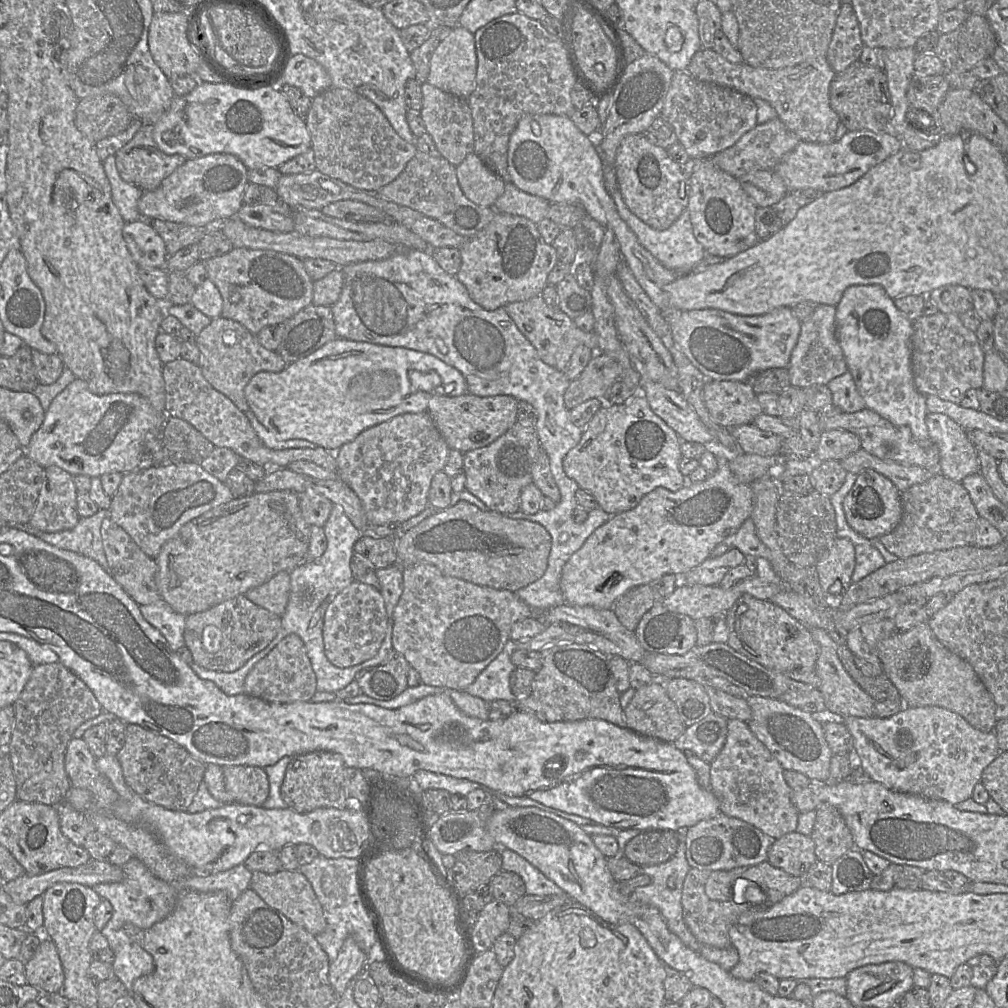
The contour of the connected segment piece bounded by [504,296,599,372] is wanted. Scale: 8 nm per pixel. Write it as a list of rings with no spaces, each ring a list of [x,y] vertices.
[[[541,296],[513,302],[504,307],[520,332],[534,346],[540,359],[558,371],[566,370],[573,351],[579,345],[587,346],[594,353],[599,352],[598,336],[594,331],[582,331],[564,312],[557,307],[549,307]]]

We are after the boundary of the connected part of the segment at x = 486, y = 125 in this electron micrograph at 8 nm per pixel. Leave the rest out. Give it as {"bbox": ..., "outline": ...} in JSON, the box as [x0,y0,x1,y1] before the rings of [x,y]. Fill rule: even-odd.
{"bbox":[467,12,576,183],"outline":[[[515,12],[513,14],[507,14],[496,18],[486,24],[485,26],[479,28],[474,33],[475,47],[477,55],[477,75],[476,75],[476,87],[472,94],[467,99],[468,105],[471,110],[471,115],[473,119],[473,131],[474,131],[474,153],[499,177],[501,177],[506,183],[510,182],[510,175],[508,172],[508,145],[509,139],[516,128],[518,121],[525,115],[558,115],[558,116],[568,116],[571,117],[576,111],[571,100],[571,90],[576,83],[572,72],[569,68],[564,47],[561,43],[559,37],[550,34],[542,25],[539,20],[532,19],[526,15]]]}

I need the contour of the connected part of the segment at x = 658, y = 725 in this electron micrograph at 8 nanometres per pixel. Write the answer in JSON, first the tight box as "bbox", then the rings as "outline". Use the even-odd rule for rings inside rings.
{"bbox":[623,679,687,743],"outline":[[[661,679],[636,689],[623,711],[626,728],[664,742],[674,743],[687,727]]]}

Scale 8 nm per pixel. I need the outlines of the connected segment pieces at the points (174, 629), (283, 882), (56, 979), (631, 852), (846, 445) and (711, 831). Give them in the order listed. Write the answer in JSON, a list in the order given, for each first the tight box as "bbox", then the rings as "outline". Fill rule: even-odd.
[{"bbox":[140,599,186,651],"outline":[[[159,599],[155,603],[140,605],[143,618],[156,628],[174,651],[185,646],[184,628],[186,617],[175,612],[165,601]]]},{"bbox":[250,869,327,936],"outline":[[[281,869],[274,874],[252,872],[250,888],[271,908],[280,911],[290,921],[303,927],[313,936],[322,933],[327,926],[323,908],[311,883],[299,870]]]},{"bbox":[24,936,64,993],"outline":[[[43,936],[34,956],[24,963],[27,984],[42,993],[59,993],[64,984],[64,973],[57,948]]]},{"bbox":[624,831,678,866],"outline":[[[642,831],[627,843],[624,857],[639,866],[657,865],[673,857],[678,846],[677,831]]]},{"bbox":[814,430,861,461],"outline":[[[847,430],[822,431],[819,445],[814,453],[820,461],[842,460],[861,449],[860,438]]]},{"bbox":[685,812,775,870],"outline":[[[719,812],[688,828],[685,839],[685,856],[690,868],[700,870],[731,870],[767,861],[769,847],[775,839],[755,826]]]}]

